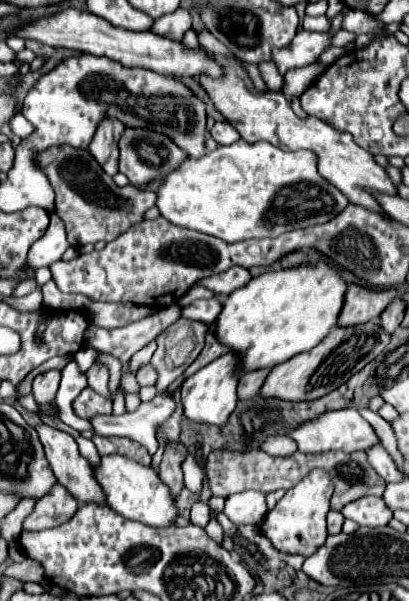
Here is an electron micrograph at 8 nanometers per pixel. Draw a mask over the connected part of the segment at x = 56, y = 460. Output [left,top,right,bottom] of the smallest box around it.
[36,424,106,506]

